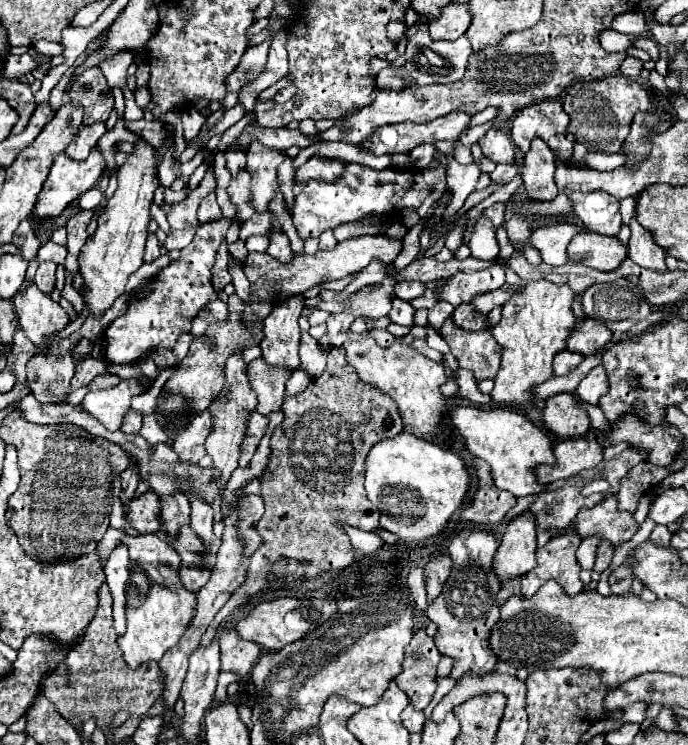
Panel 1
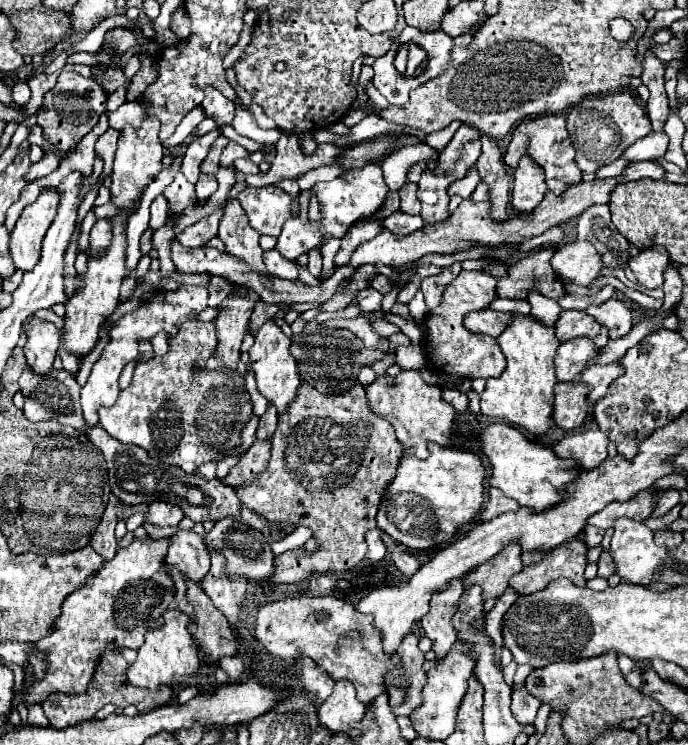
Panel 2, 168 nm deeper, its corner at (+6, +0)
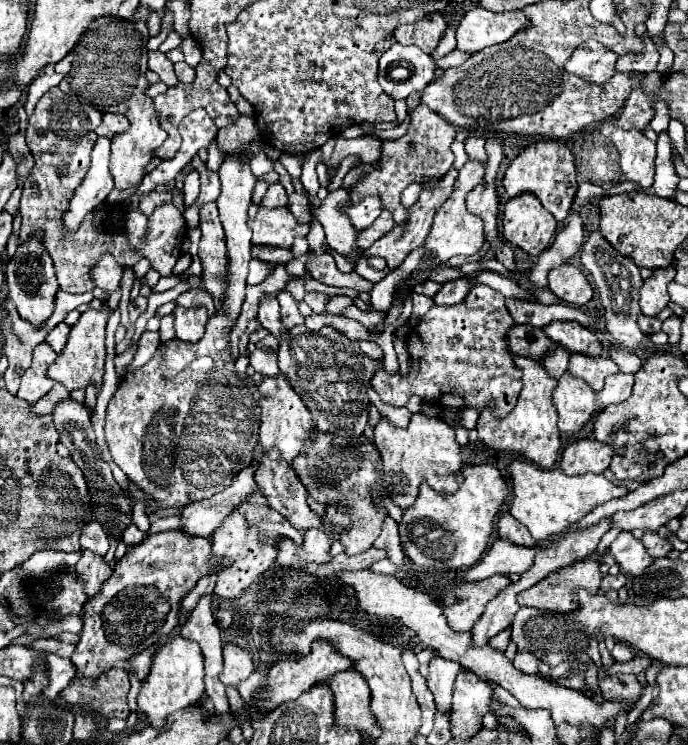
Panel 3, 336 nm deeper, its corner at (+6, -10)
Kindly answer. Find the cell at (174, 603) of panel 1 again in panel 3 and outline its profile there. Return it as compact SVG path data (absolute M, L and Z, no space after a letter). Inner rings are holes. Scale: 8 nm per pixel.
M177 634L171 640L167 640L163 646L159 646L157 652L153 654L153 664L151 664L149 676L141 684L137 704L139 704L139 710L143 714L147 714L149 724L159 728L165 724L165 718L171 712L181 710L189 704L197 704L201 700L203 692L205 692L205 684L203 684L201 648L197 644L193 644L193 640Z

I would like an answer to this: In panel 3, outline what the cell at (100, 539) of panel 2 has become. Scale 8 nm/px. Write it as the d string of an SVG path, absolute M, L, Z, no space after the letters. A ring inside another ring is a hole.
M83 550L81 560L77 562L75 570L85 582L87 596L97 594L99 586L111 576L111 566L109 566L109 562L105 562L105 556L99 556L91 550Z

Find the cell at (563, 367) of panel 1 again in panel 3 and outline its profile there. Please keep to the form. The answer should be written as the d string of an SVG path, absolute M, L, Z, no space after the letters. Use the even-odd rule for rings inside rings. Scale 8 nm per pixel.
M571 354L569 360L569 374L575 378L585 380L593 390L603 388L603 380L609 374L615 374L619 368L611 358L605 356L585 356L585 354Z

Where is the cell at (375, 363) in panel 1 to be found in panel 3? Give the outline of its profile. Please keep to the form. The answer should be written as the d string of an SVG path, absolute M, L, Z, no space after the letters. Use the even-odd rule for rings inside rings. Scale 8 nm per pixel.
M421 412L413 414L407 428L399 428L391 424L387 418L381 418L379 424L373 430L375 444L383 456L385 466L385 484L391 492L391 500L399 508L407 508L415 502L417 490L421 480L427 480L437 492L455 492L459 478L459 470L463 466L461 462L461 448L455 440L455 432L449 424L445 424L441 418L431 418Z

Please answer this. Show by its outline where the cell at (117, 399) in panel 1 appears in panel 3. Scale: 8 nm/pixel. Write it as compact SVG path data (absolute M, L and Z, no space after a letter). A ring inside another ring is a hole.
M229 154L219 168L219 178L221 194L217 206L229 250L229 286L223 304L215 316L209 318L205 336L199 342L169 340L151 362L135 370L135 374L121 378L107 406L105 440L111 456L145 494L157 500L149 510L185 506L225 490L233 476L249 466L259 440L257 428L261 410L257 400L261 394L247 374L235 372L235 360L229 352L229 332L241 312L247 286L245 278L251 260L247 208L257 178L247 164L237 162ZM143 454L147 454L147 462Z

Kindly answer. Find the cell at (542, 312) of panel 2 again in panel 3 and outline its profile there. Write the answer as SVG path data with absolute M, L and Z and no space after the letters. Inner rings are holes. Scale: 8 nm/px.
M553 342L553 348L549 348L549 352L545 354L543 366L553 378L559 378L561 374L567 372L567 364L569 364L569 352L565 352L561 344Z

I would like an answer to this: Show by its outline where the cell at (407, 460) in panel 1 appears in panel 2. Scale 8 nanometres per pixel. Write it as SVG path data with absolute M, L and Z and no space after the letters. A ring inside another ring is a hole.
M429 444L431 456L427 460L415 458L413 452L405 452L403 460L399 462L397 476L389 484L389 490L385 492L385 498L381 502L379 514L377 514L377 528L393 536L397 542L407 546L413 552L425 552L425 550L437 550L441 544L451 544L457 540L467 526L473 524L475 516L479 514L483 502L485 502L485 478L487 468L481 462L481 458L473 452L453 450L453 448L441 448Z

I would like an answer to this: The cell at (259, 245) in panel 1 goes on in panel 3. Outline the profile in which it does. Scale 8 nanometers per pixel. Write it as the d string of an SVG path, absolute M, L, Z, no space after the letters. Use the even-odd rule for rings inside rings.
M253 245L251 255L253 258L260 258L273 264L286 264L293 259L291 250L270 246Z

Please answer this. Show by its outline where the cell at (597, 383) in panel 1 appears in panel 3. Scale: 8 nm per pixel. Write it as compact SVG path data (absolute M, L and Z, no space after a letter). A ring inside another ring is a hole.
M617 372L617 374L605 378L603 390L597 392L597 402L599 402L599 406L619 404L631 394L631 390L633 390L633 374Z

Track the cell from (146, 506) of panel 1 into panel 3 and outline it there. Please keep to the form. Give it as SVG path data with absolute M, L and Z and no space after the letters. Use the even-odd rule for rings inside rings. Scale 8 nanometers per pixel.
M247 466L233 478L233 484L225 492L217 492L211 500L197 500L197 504L189 504L189 508L181 510L181 530L189 532L189 536L209 536L213 528L221 524L221 520L251 494L255 484L253 480L255 468Z

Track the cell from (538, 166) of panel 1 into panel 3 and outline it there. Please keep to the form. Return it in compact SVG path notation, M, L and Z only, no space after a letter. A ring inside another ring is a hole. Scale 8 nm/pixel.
M531 192L509 198L503 208L503 238L531 256L549 248L555 226L557 220L553 220L553 214L545 212L543 204Z

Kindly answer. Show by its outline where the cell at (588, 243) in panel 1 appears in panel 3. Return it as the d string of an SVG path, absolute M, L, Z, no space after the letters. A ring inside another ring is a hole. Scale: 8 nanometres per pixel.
M563 264L549 272L549 290L573 306L583 306L593 298L593 286L587 274L573 264Z

